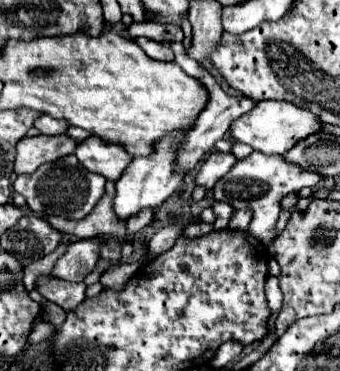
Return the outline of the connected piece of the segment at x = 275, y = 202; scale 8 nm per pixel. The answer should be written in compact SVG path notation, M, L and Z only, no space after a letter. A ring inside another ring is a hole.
M252 151L248 157L236 161L234 167L214 185L212 197L214 201L224 201L234 209L250 209L253 216L247 231L256 239L262 239L264 245L268 245L276 239L274 227L280 213L280 201L286 195L296 193L304 187L314 189L322 179L324 177L320 173L306 171L296 163L286 161L284 155L266 155L266 153Z

